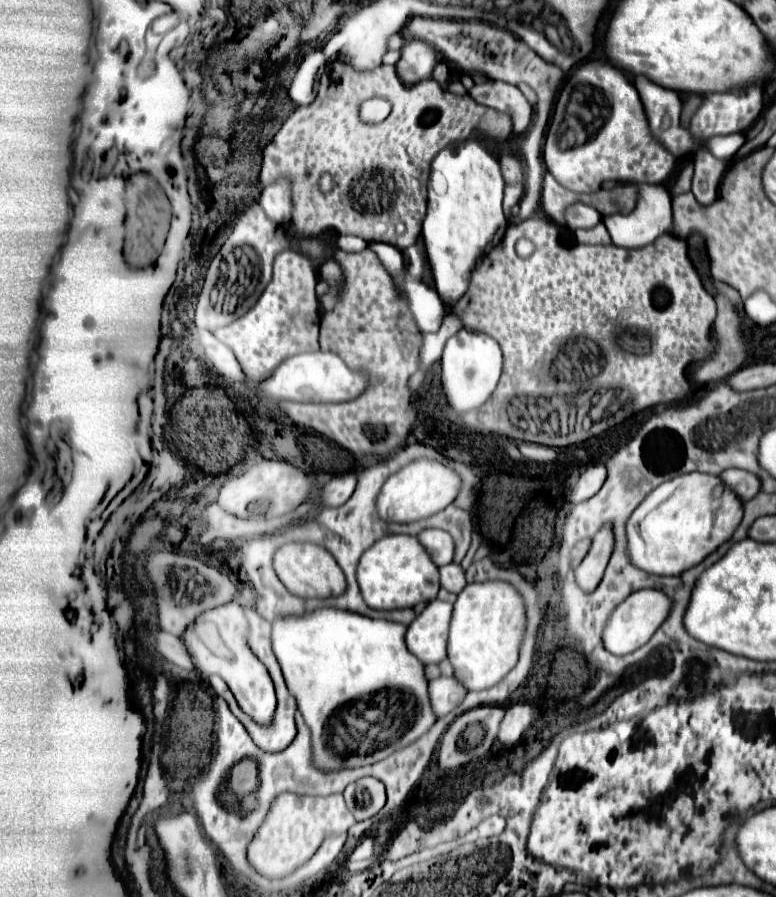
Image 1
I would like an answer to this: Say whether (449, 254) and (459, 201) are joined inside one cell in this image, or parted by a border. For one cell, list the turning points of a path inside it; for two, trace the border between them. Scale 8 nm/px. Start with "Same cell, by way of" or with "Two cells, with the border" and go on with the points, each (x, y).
Same cell, by way of (437, 252)

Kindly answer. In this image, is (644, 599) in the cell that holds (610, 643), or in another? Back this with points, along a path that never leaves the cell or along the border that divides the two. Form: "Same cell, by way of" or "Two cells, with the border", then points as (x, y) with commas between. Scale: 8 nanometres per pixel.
Same cell, by way of (633, 624)

